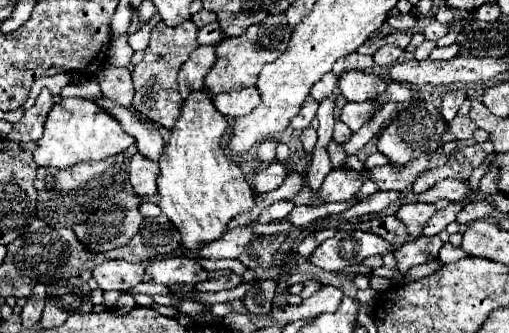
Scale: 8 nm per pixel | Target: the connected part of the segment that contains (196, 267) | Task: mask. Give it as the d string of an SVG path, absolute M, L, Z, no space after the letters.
M190 258L152 260L144 272L144 282L158 282L164 286L198 284L198 282L204 282L206 278L208 278L206 270Z

